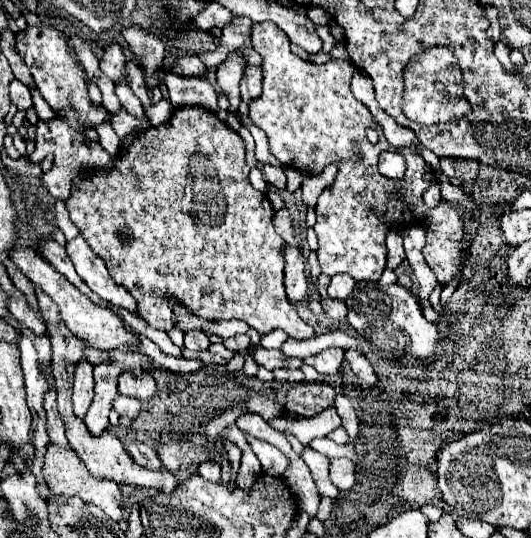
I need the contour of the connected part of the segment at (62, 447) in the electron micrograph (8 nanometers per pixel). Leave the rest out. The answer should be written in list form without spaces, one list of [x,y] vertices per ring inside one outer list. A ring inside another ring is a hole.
[[[54,387],[44,393],[44,411],[46,411],[46,431],[48,431],[50,443],[46,445],[48,451],[44,455],[42,475],[44,475],[44,481],[48,483],[48,487],[52,489],[52,493],[56,493],[56,495],[80,495],[86,503],[92,503],[92,505],[100,507],[110,519],[120,521],[122,519],[120,487],[110,479],[98,479],[98,477],[90,475],[90,471],[86,471],[86,465],[82,463],[82,459],[78,459],[78,453],[70,447],[68,439],[64,437],[62,419],[60,419],[58,409],[56,409],[56,391],[54,391]]]

